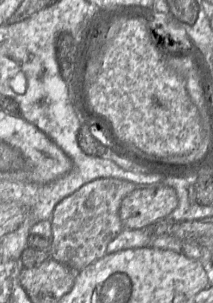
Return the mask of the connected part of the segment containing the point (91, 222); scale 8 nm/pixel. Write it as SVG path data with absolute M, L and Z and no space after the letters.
M98 178L81 186L61 200L51 216L52 244L50 258L75 272L104 257L107 247L124 229L119 209L122 200L138 186L117 178Z

